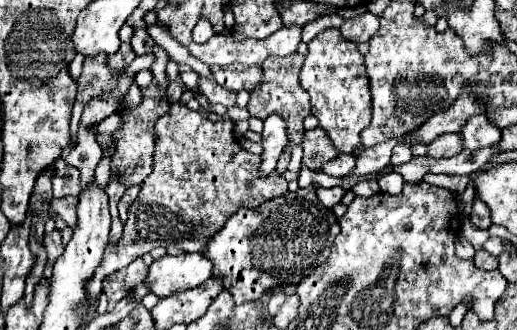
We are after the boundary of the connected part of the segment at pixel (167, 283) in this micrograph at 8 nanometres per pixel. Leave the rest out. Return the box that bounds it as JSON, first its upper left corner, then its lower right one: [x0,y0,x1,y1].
[146,252,214,298]

